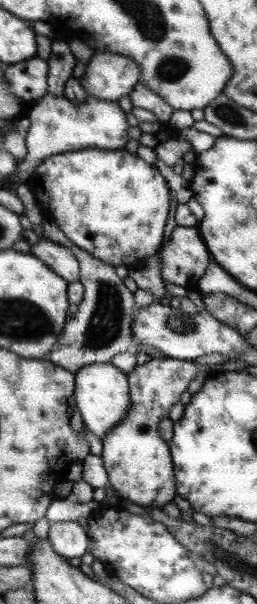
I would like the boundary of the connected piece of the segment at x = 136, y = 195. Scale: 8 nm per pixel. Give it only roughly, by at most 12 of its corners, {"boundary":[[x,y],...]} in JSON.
{"boundary":[[126,148],[50,155],[30,184],[77,247],[153,259],[171,205]]}

